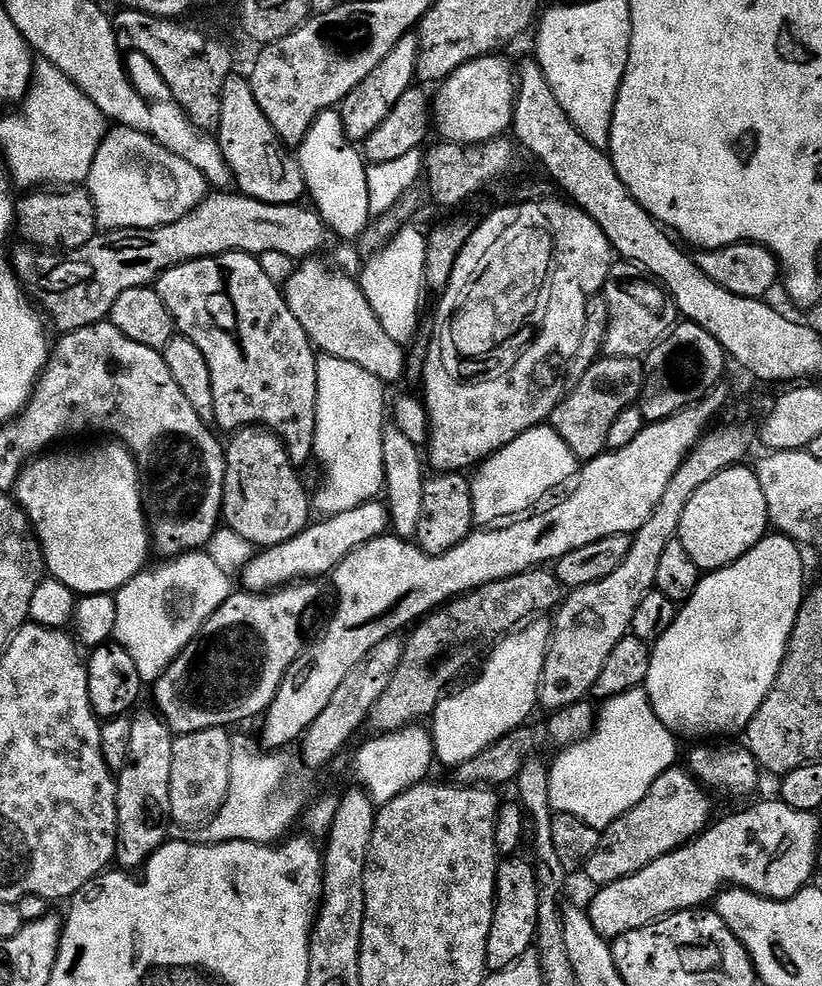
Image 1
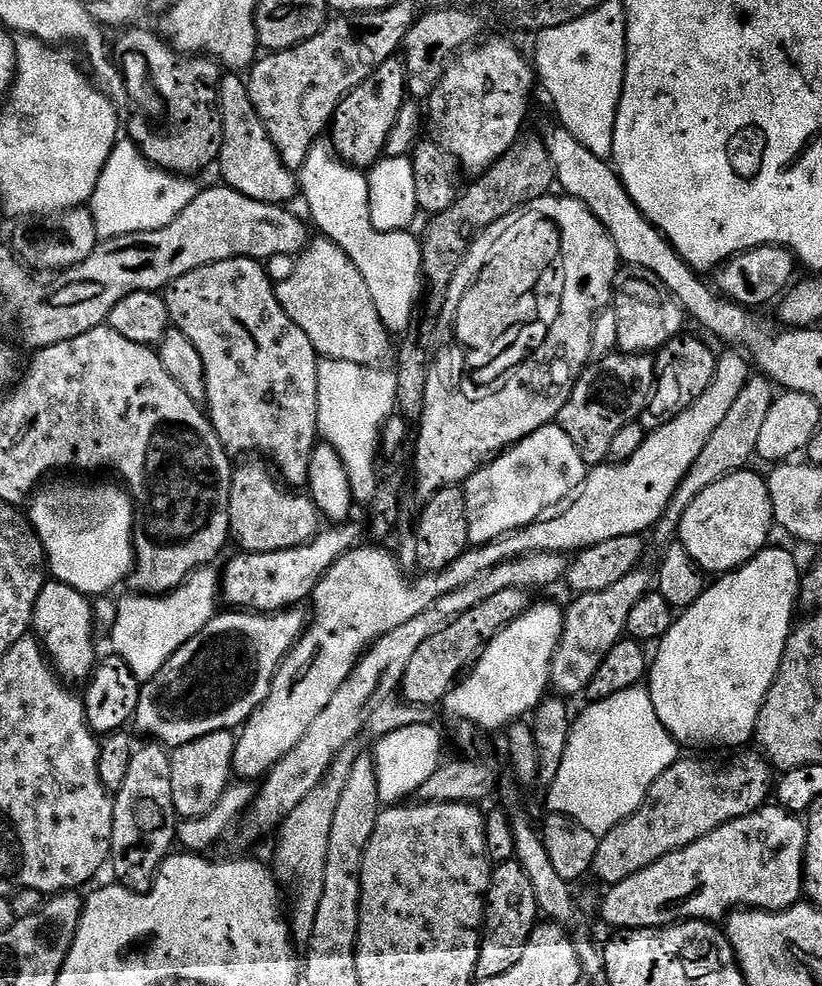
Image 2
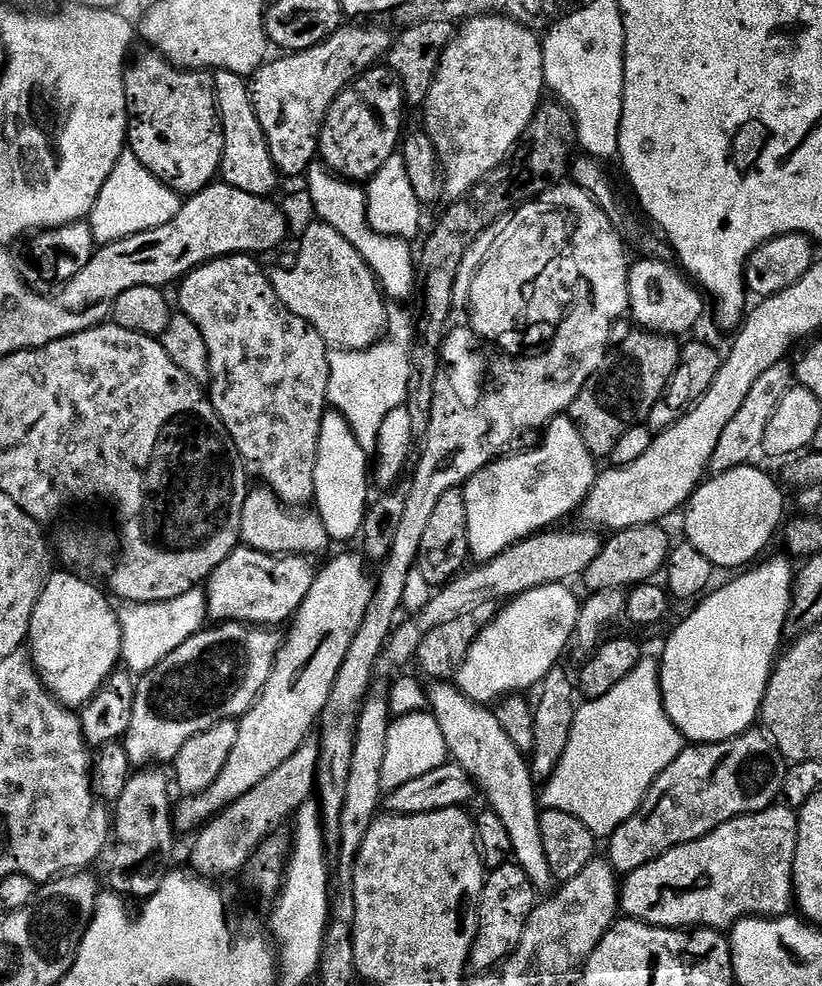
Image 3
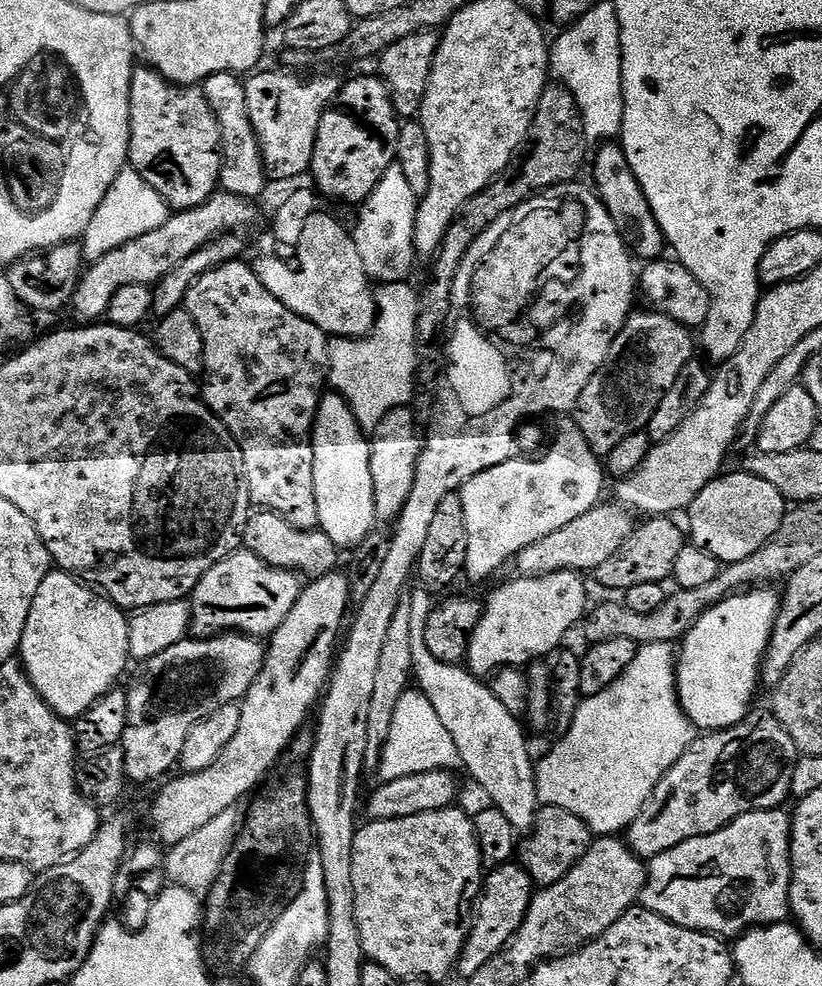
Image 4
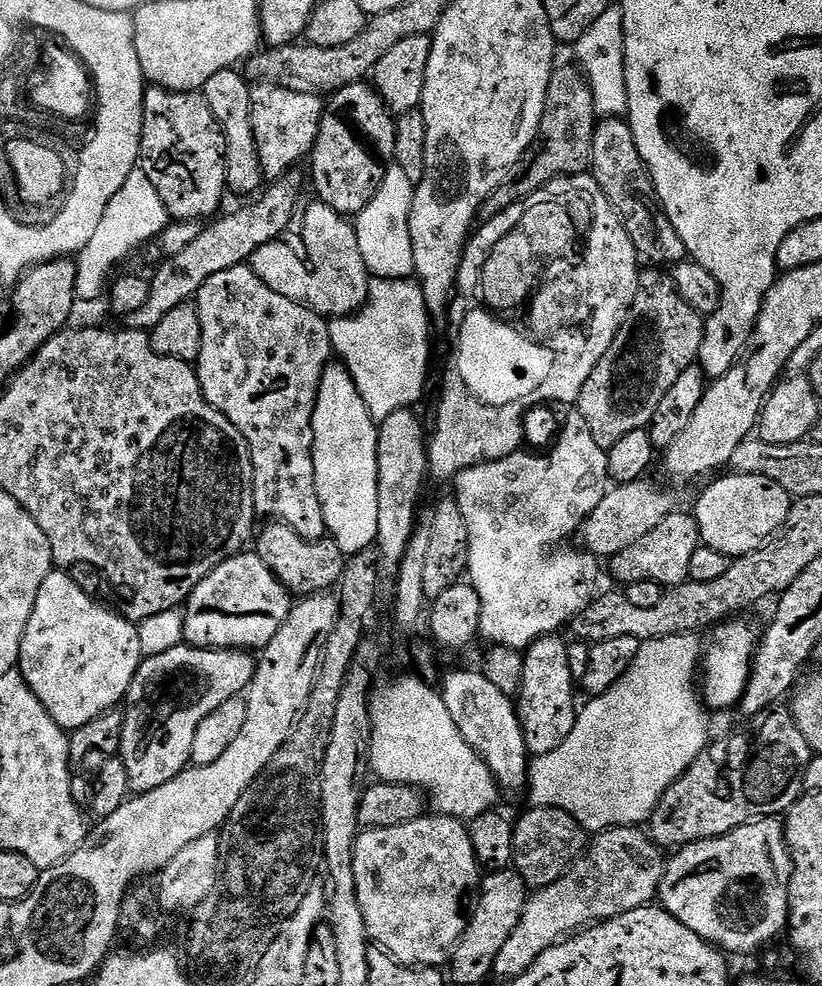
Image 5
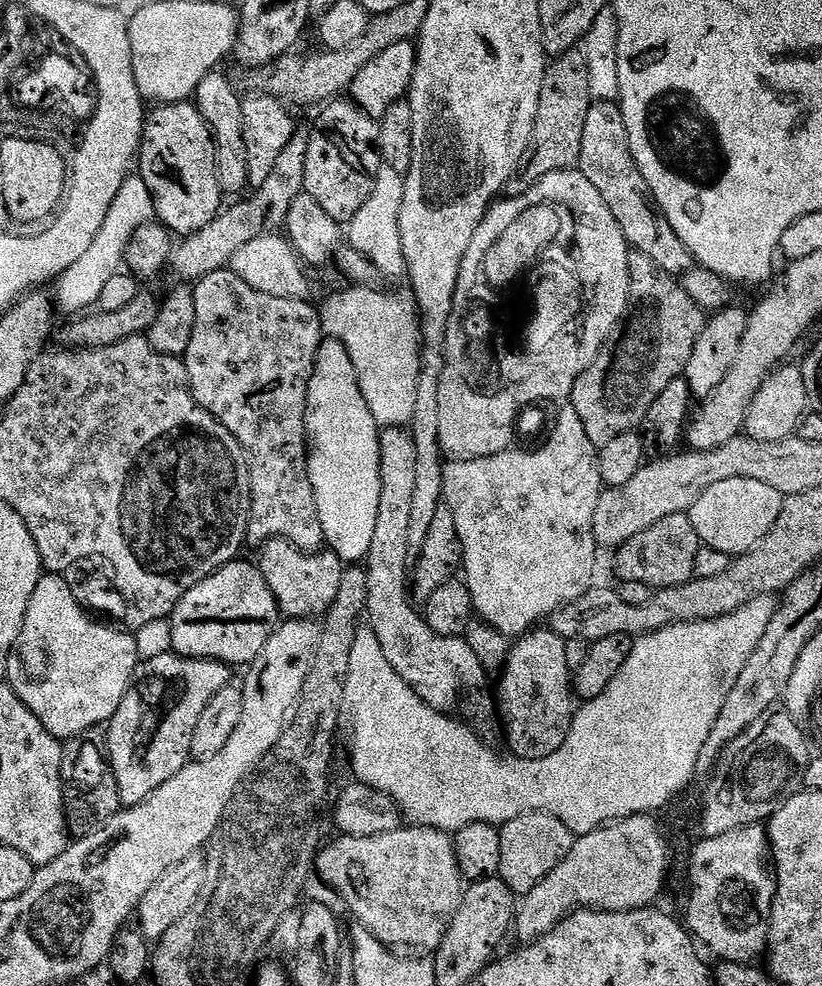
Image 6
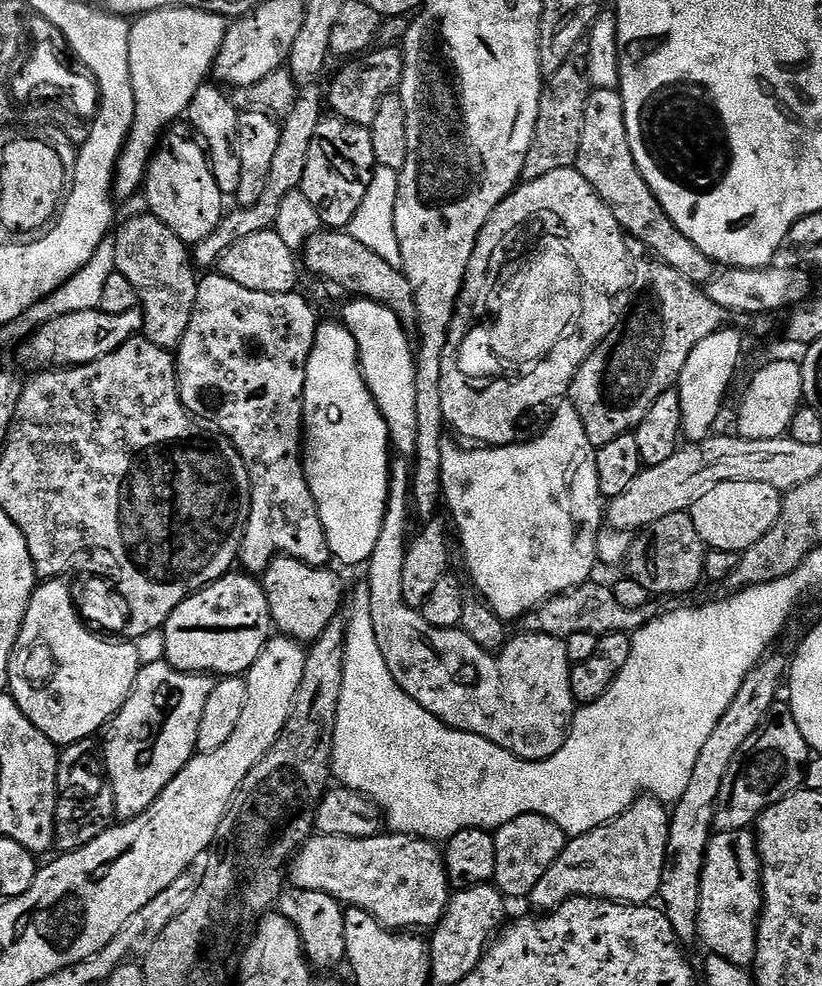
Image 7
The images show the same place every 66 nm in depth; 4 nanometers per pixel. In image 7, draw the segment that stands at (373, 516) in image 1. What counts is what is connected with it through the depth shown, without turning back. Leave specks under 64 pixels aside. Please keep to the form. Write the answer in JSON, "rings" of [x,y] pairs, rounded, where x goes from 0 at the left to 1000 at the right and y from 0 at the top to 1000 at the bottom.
{"rings":[[[283,578],[268,588],[252,592],[245,600],[225,606],[207,623],[197,642],[201,649],[200,669],[210,673],[217,681],[257,684],[263,688],[297,686],[333,644],[331,624],[324,611],[320,591],[310,583],[296,578]]]}

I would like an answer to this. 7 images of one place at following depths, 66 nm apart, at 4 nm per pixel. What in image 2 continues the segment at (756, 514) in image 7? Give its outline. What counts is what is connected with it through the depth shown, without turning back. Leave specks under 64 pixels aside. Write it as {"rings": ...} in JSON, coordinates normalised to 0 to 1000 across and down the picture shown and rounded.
{"rings":[[[915,478],[889,479],[883,485],[859,493],[859,497],[839,509],[839,517],[835,517],[827,527],[826,551],[858,581],[894,580],[928,560],[936,551],[934,543],[942,537],[942,524],[934,489],[928,482]]]}

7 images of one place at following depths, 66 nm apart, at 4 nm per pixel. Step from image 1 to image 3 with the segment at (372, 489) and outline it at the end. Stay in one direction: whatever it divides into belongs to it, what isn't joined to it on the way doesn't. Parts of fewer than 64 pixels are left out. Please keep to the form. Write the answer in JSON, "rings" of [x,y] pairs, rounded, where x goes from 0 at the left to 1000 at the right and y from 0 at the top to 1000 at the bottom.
{"rings":[[[478,315],[470,330],[470,340],[451,349],[449,353],[437,353],[433,357],[404,355],[399,358],[399,408],[428,433],[433,447],[444,456],[456,455],[460,448],[460,436],[474,416],[493,413],[491,405],[496,399],[496,388],[501,378],[501,327],[502,322],[491,316]]]}

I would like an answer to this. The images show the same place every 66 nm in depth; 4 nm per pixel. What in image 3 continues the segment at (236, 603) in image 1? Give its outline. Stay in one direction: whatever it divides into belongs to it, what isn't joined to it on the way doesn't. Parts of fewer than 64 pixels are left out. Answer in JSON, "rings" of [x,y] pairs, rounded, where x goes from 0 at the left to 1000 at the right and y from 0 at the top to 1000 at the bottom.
{"rings":[[[268,631],[258,636],[263,637],[253,635],[240,641],[165,690],[163,728],[158,728],[148,752],[163,777],[208,776],[221,757],[240,742],[249,742],[265,732],[287,730],[303,722],[324,696],[343,652],[342,642],[326,635],[286,631]]]}

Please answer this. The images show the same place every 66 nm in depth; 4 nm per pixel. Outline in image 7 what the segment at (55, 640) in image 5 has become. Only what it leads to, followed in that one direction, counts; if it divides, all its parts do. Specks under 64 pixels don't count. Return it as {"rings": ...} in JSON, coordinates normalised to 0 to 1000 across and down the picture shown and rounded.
{"rings":[[[69,586],[45,591],[10,672],[9,701],[27,724],[32,724],[32,728],[36,728],[36,732],[41,732],[41,736],[46,736],[46,740],[51,740],[51,744],[56,744],[56,748],[61,748],[61,753],[69,757],[113,749],[122,737],[123,741],[137,726],[146,723],[146,717],[159,704],[173,676],[164,652],[128,647],[103,632],[92,620],[86,595],[78,590]]]}

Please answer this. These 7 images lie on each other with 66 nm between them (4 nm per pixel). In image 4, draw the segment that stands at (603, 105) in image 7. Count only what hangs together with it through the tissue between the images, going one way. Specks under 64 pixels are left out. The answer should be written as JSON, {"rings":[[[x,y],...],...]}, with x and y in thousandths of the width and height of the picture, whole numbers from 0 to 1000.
{"rings":[[[735,144],[724,151],[723,162],[725,158],[725,167],[720,174],[725,177],[724,190],[727,192],[727,198],[741,213],[745,221],[752,223],[758,230],[758,234],[766,240],[768,246],[779,251],[779,256],[783,262],[798,262],[804,259],[803,256],[810,252],[808,234],[803,231],[803,226],[798,224],[798,218],[793,216],[793,210],[783,202],[779,194],[776,181],[764,167],[763,156],[758,149],[749,144]]]}

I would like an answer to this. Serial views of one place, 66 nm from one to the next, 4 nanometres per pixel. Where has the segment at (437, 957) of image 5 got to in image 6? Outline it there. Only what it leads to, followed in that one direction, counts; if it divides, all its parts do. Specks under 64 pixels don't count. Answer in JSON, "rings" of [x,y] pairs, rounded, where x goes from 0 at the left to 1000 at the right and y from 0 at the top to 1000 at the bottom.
{"rings":[[[489,838],[484,842],[479,842],[474,846],[455,846],[450,850],[431,850],[429,848],[415,847],[414,852],[409,852],[405,856],[395,855],[391,859],[382,877],[383,887],[391,888],[416,912],[423,916],[423,921],[434,929],[437,940],[449,941],[455,947],[455,951],[460,951],[471,961],[478,963],[501,963],[496,961],[517,961],[517,967],[529,967],[535,960],[538,951],[543,947],[543,943],[547,939],[547,935],[552,931],[552,927],[560,918],[562,908],[562,889],[560,887],[560,879],[557,878],[557,870],[555,869],[555,858],[551,849],[543,844],[534,844],[530,840],[507,840],[505,838]]]}

